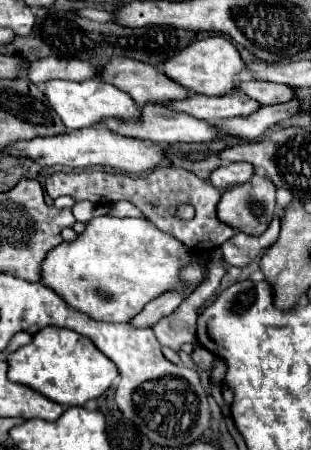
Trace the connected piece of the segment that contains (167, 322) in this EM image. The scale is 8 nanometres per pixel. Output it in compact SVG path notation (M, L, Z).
M213 249L211 253L207 253L209 261L209 275L205 279L203 285L199 285L181 305L175 313L163 317L161 321L157 321L157 325L153 325L151 329L155 331L155 337L161 345L171 347L173 351L179 351L179 347L189 341L189 335L195 335L197 329L197 309L215 293L215 289L219 287L223 275L227 273L229 265L223 259L221 249Z

